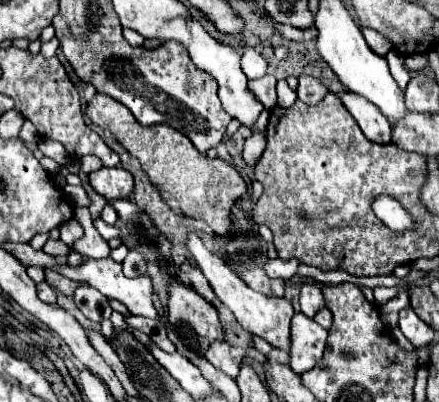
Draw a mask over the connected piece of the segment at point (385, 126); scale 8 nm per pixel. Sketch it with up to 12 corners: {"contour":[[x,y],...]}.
{"contour":[[353,92],[341,102],[371,142],[391,142],[389,120]]}

